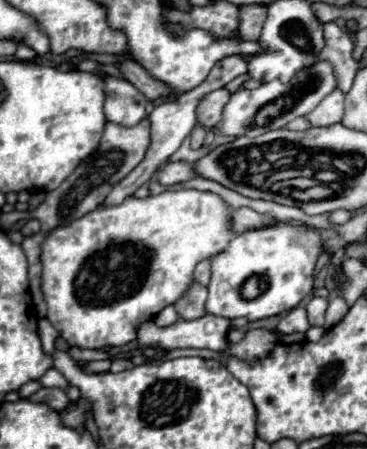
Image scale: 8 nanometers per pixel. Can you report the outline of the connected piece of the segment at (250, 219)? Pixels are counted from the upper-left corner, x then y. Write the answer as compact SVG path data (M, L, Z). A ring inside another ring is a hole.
M238 208L232 212L230 220L232 220L232 232L240 234L240 232L246 232L248 228L258 228L260 224L266 224L268 218L250 208Z

